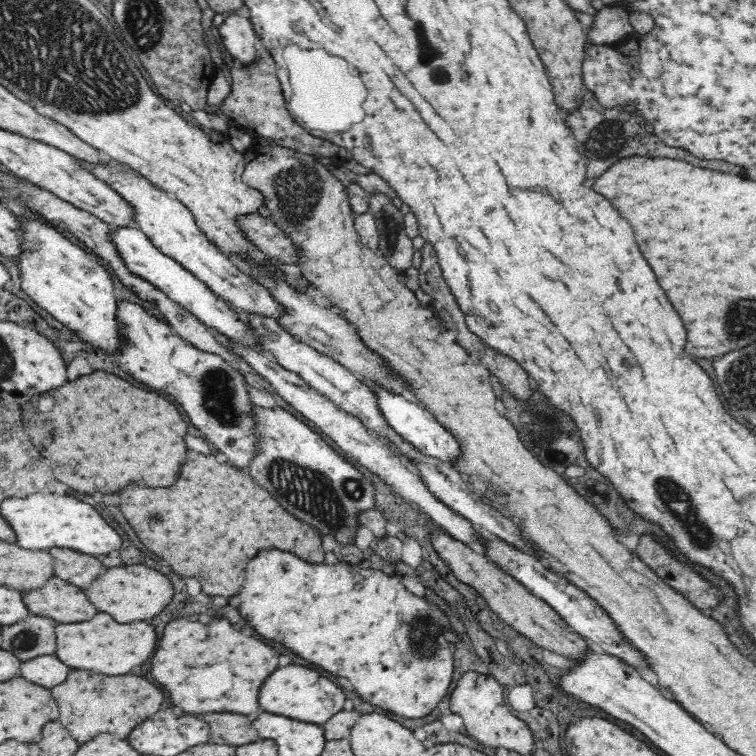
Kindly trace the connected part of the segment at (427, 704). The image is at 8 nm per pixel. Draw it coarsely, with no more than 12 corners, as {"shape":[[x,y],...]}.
{"shape":[[262,550],[242,616],[422,718],[455,633],[396,576]]}

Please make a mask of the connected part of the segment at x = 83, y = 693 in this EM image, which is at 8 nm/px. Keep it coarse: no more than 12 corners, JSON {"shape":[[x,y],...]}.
{"shape":[[74,670],[52,696],[78,742],[160,710],[140,676]]}

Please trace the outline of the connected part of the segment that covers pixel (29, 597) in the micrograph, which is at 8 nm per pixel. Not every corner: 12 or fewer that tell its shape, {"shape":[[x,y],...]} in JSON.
{"shape":[[60,578],[22,596],[30,612],[62,624],[96,614],[86,594]]}

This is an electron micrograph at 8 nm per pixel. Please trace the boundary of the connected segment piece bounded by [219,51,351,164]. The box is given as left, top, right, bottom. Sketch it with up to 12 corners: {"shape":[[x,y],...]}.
{"shape":[[268,51],[232,68],[219,108],[280,147],[329,164],[351,156],[292,118]]}

